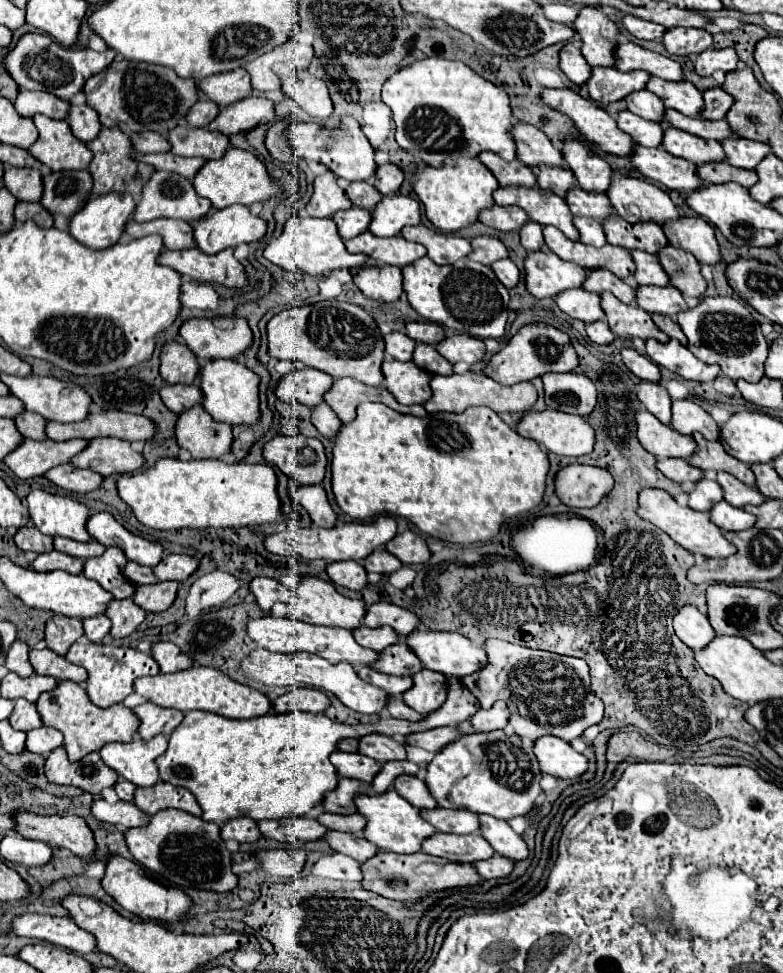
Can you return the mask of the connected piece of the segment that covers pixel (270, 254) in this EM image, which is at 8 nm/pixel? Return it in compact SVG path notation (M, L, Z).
M297 214L287 220L283 234L269 242L263 256L277 266L283 266L287 270L301 270L311 276L327 276L339 268L347 268L347 270L361 268L361 266L365 266L365 260L367 260L365 254L353 256L347 252L341 236L337 232L337 226L331 218L311 218L311 216L301 218Z

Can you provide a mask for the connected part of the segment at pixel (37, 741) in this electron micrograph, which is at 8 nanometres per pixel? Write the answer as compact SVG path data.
M49 726L29 730L27 740L25 740L25 748L29 752L43 754L43 756L47 756L55 746L61 746L61 744L63 744L63 734L55 728L49 728Z

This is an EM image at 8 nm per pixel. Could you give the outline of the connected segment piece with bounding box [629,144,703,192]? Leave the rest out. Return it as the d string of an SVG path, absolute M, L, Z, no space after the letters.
M637 144L633 146L629 162L639 174L663 184L669 190L693 192L695 188L703 186L703 182L695 174L695 164L677 158L663 148L645 148Z

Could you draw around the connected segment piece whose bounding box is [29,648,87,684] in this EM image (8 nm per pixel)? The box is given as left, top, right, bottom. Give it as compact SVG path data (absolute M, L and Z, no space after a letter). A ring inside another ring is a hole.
M31 648L29 650L29 662L31 662L35 674L53 676L57 682L73 680L77 684L83 684L83 678L87 678L87 672L81 666L67 662L63 656L55 654L49 648L43 648L43 650Z

